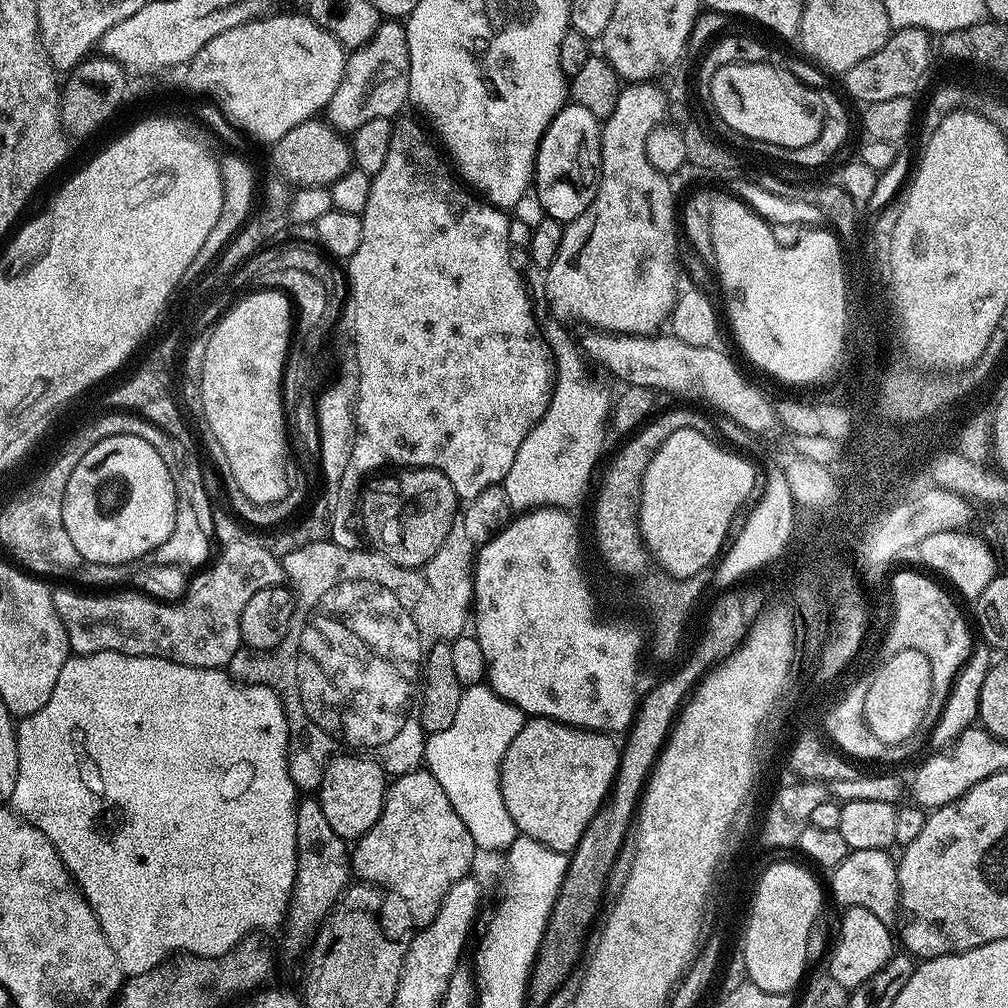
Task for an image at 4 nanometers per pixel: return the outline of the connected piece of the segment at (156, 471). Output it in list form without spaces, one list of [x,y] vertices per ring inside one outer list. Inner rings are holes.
[[[111,436],[105,440],[98,441],[90,450],[82,462],[78,462],[78,466],[74,469],[74,474],[70,474],[70,482],[66,482],[66,494],[62,502],[62,522],[66,526],[66,534],[70,534],[70,542],[74,542],[78,554],[82,554],[82,558],[89,565],[94,564],[132,564],[143,558],[151,557],[158,546],[162,546],[162,542],[166,542],[166,538],[170,538],[170,534],[174,530],[174,518],[176,517],[176,497],[178,489],[171,480],[171,474],[167,470],[166,465],[162,462],[161,455],[158,450],[144,442],[142,438],[130,436]]]

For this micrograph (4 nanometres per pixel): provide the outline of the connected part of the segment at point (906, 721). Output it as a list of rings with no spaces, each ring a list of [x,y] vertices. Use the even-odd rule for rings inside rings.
[[[904,650],[883,668],[880,676],[874,674],[874,677],[876,681],[871,683],[866,695],[865,721],[875,737],[895,746],[912,737],[922,722],[922,714],[926,714],[926,706],[932,697],[930,662],[926,654],[918,654],[918,650]]]

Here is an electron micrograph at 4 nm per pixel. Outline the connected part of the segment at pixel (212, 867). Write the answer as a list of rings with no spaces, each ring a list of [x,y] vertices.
[[[95,652],[89,656],[72,654],[68,661],[62,666],[62,672],[58,676],[57,684],[54,686],[50,700],[37,713],[23,717],[16,729],[16,748],[20,751],[18,758],[18,774],[14,782],[14,794],[10,804],[13,809],[29,824],[33,824],[58,850],[64,865],[68,867],[72,879],[80,885],[81,892],[88,899],[88,904],[94,910],[114,954],[118,958],[120,967],[128,976],[137,976],[146,970],[150,970],[156,964],[160,964],[167,957],[176,954],[191,954],[193,956],[215,956],[217,958],[231,952],[241,940],[250,932],[259,932],[276,928],[285,923],[288,911],[288,902],[292,899],[292,887],[296,877],[296,806],[298,803],[298,791],[287,773],[287,746],[288,746],[288,724],[287,714],[280,705],[280,700],[274,690],[264,688],[261,684],[246,684],[241,686],[228,675],[227,671],[219,668],[195,668],[179,664],[173,660],[167,660],[161,656],[127,656],[117,652]]]

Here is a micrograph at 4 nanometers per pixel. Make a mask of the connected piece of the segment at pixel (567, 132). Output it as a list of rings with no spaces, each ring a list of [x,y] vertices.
[[[571,102],[565,103],[560,113],[553,118],[550,126],[540,140],[540,148],[536,152],[536,170],[534,173],[534,196],[540,199],[544,216],[561,222],[578,218],[594,202],[594,194],[600,185],[600,130],[602,124],[590,110]]]

